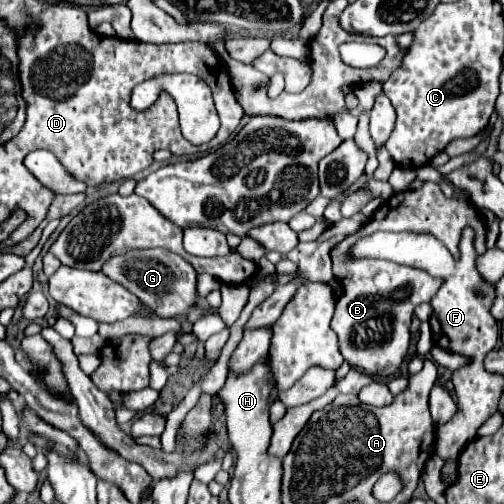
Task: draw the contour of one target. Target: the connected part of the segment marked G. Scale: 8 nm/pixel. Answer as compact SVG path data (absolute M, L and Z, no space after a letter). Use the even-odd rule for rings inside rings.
M133 249L121 257L111 257L103 265L103 273L139 297L139 301L149 305L161 319L185 315L199 301L193 265L167 249Z

